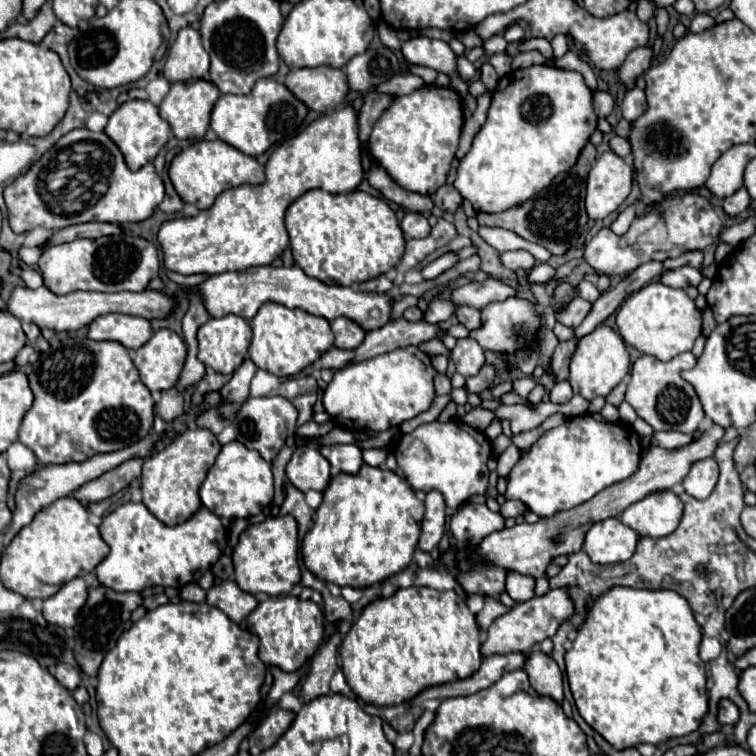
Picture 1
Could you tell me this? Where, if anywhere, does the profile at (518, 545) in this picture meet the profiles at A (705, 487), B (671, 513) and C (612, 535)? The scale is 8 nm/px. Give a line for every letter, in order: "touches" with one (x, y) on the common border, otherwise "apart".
A: touches (691, 466)
B: touches (644, 497)
C: touches (593, 524)

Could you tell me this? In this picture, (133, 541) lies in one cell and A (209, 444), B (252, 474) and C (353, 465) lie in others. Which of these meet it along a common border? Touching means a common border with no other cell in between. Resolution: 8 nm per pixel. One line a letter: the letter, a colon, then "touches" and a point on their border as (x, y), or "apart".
A: touches (163, 521)
B: touches (212, 512)
C: apart

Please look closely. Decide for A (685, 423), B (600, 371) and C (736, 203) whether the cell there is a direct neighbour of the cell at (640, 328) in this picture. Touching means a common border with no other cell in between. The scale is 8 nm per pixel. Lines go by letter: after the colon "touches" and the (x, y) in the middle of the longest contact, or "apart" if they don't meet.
A: touches (668, 359)
B: touches (620, 336)
C: apart

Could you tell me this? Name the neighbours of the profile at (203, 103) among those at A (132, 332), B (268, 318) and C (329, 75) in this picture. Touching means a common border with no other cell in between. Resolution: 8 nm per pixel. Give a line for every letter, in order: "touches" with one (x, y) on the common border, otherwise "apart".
A: apart
B: apart
C: apart

